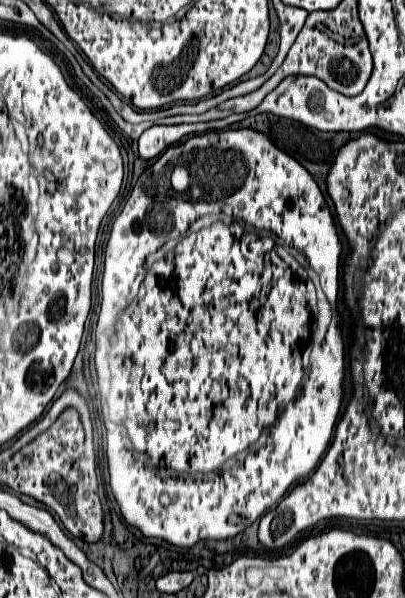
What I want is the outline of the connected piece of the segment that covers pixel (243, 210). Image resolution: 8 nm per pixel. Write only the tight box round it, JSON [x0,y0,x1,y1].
[95,129,345,549]

